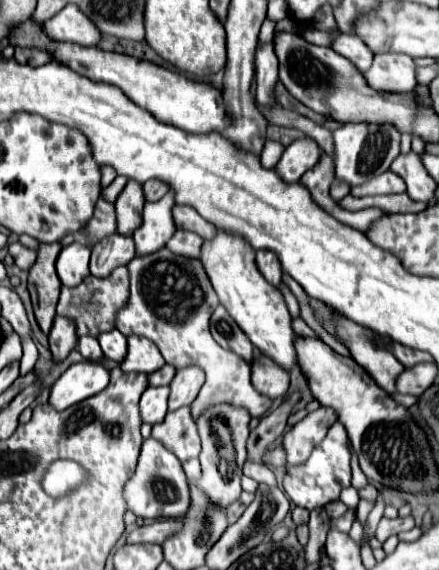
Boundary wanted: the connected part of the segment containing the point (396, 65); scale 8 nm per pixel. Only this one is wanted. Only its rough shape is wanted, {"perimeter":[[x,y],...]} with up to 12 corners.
{"perimeter":[[375,55],[367,81],[383,91],[417,87],[413,57]]}

